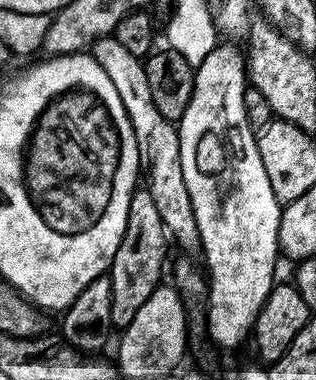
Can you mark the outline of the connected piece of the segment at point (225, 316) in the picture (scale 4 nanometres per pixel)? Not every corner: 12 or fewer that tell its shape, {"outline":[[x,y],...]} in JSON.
{"outline":[[246,57],[196,65],[177,137],[208,337],[248,339],[282,205],[245,114]]}

